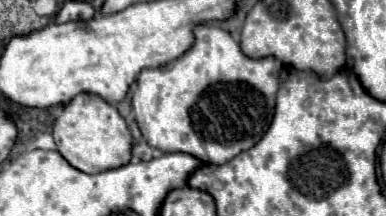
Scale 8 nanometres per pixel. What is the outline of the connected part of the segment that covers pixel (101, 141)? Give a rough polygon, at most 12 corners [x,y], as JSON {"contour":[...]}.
{"contour":[[94,94],[54,124],[58,152],[96,174],[130,162],[132,136]]}

